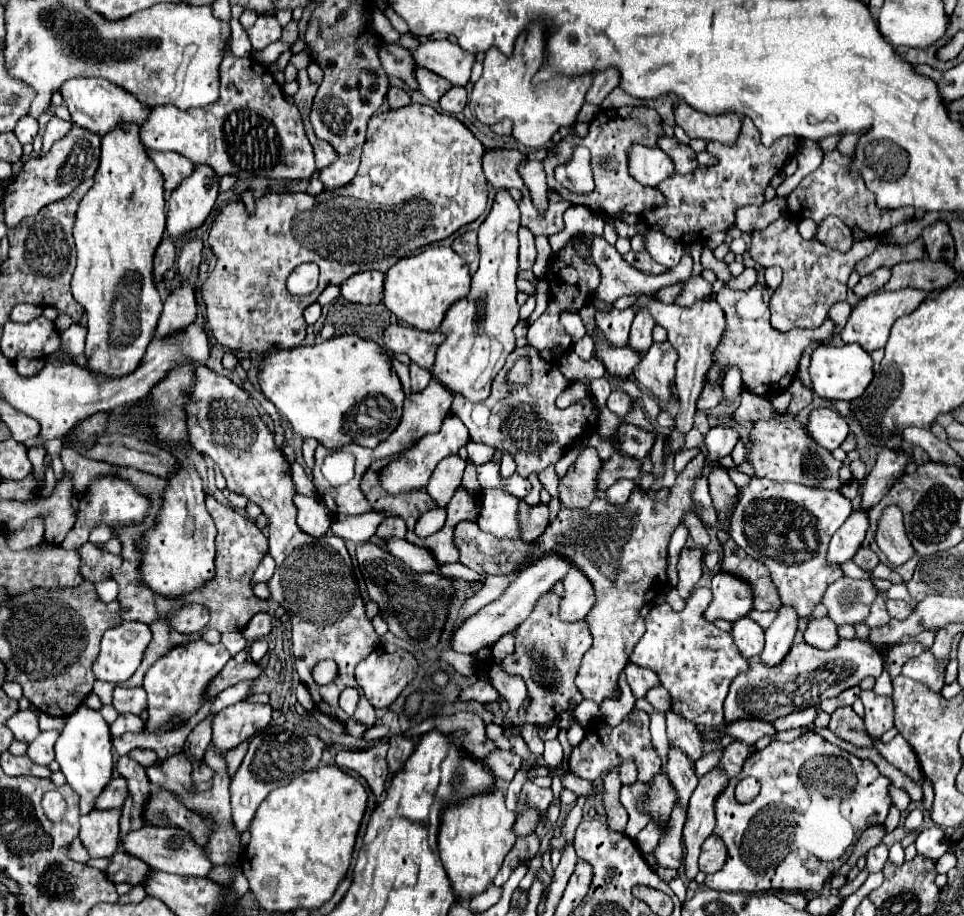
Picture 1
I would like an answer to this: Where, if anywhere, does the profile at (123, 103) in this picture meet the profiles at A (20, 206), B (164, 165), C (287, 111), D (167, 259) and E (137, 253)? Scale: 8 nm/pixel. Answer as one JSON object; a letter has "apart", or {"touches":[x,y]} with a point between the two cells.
{"A":{"touches":[88,130]},"B":"apart","C":{"touches":[145,119]},"D":"apart","E":{"touches":[121,125]}}

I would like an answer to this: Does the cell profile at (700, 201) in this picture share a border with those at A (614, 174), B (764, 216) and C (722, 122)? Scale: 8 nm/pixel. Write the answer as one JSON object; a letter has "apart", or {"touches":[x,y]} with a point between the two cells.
{"A":{"touches":[656,206]},"B":{"touches":[744,206]},"C":{"touches":[736,138]}}

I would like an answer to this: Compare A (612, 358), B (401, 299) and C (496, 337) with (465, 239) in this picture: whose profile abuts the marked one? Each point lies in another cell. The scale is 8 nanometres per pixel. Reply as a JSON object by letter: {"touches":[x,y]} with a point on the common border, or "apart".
{"A":"apart","B":{"touches":[464,260]},"C":{"touches":[479,253]}}

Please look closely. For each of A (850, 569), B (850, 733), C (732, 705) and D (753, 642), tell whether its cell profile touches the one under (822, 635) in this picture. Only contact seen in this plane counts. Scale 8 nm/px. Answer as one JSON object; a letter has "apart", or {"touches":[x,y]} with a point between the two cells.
{"A":"apart","B":"apart","C":{"touches":[820,648]},"D":"apart"}

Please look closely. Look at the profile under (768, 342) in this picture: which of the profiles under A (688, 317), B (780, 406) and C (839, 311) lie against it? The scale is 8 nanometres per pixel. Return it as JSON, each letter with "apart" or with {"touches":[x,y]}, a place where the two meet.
{"A":{"touches":[721,337]},"B":{"touches":[778,393]},"C":{"touches":[833,326]}}

